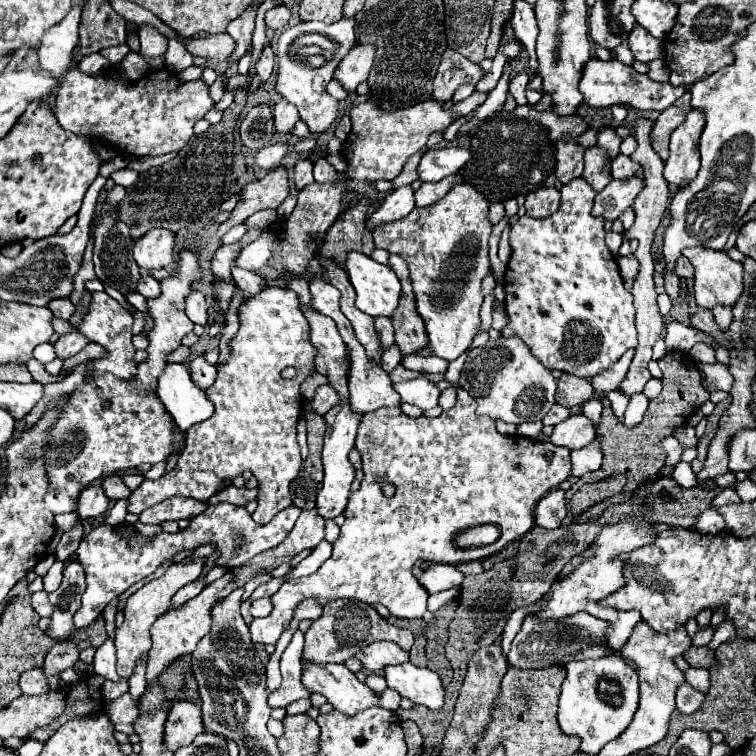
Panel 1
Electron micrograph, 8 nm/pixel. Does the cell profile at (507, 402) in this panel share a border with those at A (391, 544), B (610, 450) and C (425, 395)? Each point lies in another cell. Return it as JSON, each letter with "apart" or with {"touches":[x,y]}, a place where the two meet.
{"A":{"touches":[476,405]},"B":"apart","C":"apart"}

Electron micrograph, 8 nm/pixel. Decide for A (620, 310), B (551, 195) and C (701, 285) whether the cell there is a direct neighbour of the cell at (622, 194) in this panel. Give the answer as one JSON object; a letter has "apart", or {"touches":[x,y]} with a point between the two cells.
{"A":{"touches":[592,209]},"B":"apart","C":"apart"}

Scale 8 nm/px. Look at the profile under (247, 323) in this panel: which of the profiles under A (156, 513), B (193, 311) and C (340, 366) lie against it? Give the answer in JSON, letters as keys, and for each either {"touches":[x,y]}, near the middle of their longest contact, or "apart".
{"A":{"touches":[172,497]},"B":"apart","C":{"touches":[309,336]}}

